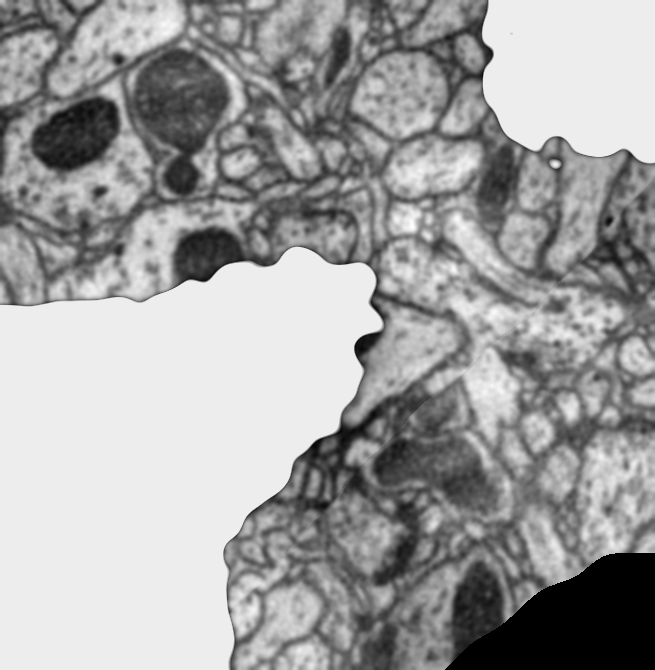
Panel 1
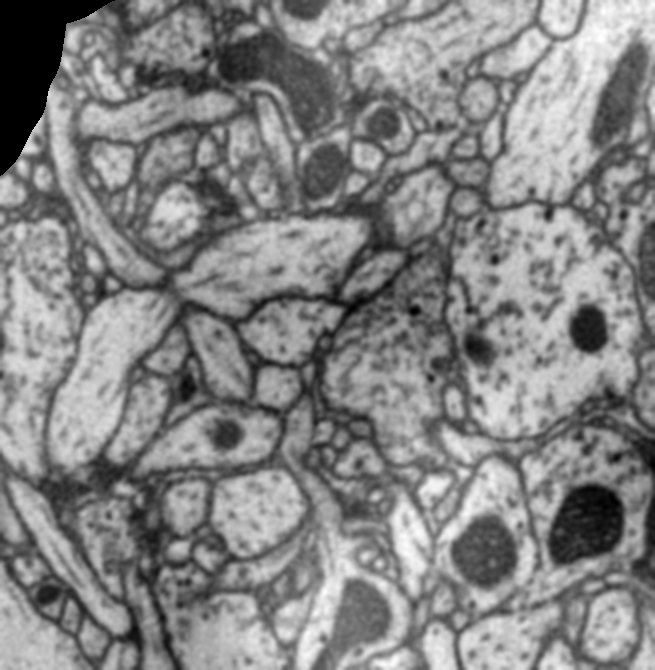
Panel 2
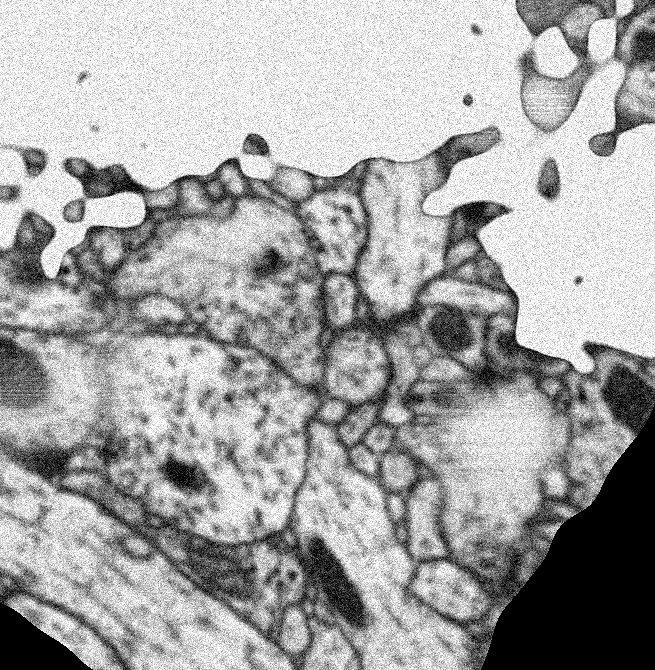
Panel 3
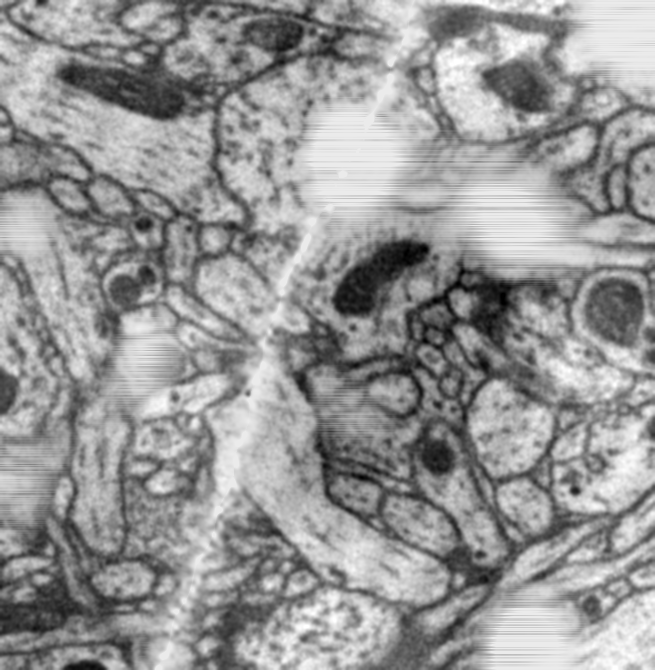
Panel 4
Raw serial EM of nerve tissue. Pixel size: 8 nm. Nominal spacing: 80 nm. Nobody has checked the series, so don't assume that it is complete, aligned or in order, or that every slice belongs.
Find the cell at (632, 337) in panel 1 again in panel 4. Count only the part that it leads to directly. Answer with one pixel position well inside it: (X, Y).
(123, 580)

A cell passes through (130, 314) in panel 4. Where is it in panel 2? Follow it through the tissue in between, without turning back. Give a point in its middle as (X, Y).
(367, 158)

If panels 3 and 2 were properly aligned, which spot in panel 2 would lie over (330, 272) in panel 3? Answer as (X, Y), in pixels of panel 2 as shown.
(338, 309)

